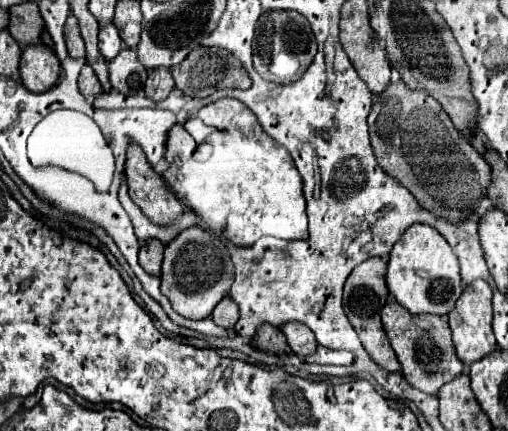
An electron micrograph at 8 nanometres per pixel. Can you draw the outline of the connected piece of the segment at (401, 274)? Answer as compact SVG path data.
M413 224L403 232L391 250L387 286L389 294L411 314L427 312L445 316L463 292L459 278L459 260L447 240L433 226Z

